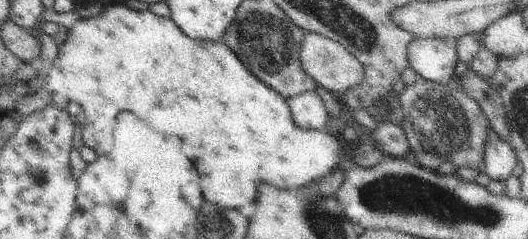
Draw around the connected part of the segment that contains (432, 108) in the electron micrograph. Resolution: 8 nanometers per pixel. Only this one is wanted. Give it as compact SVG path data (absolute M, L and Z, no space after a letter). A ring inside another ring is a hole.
M418 78L411 86L399 86L398 89L402 112L404 112L404 134L406 134L406 140L410 144L410 150L419 167L424 166L430 170L437 170L444 162L451 162L456 168L470 166L474 170L482 169L488 119L480 105L471 96L452 84L443 85L422 78Z

